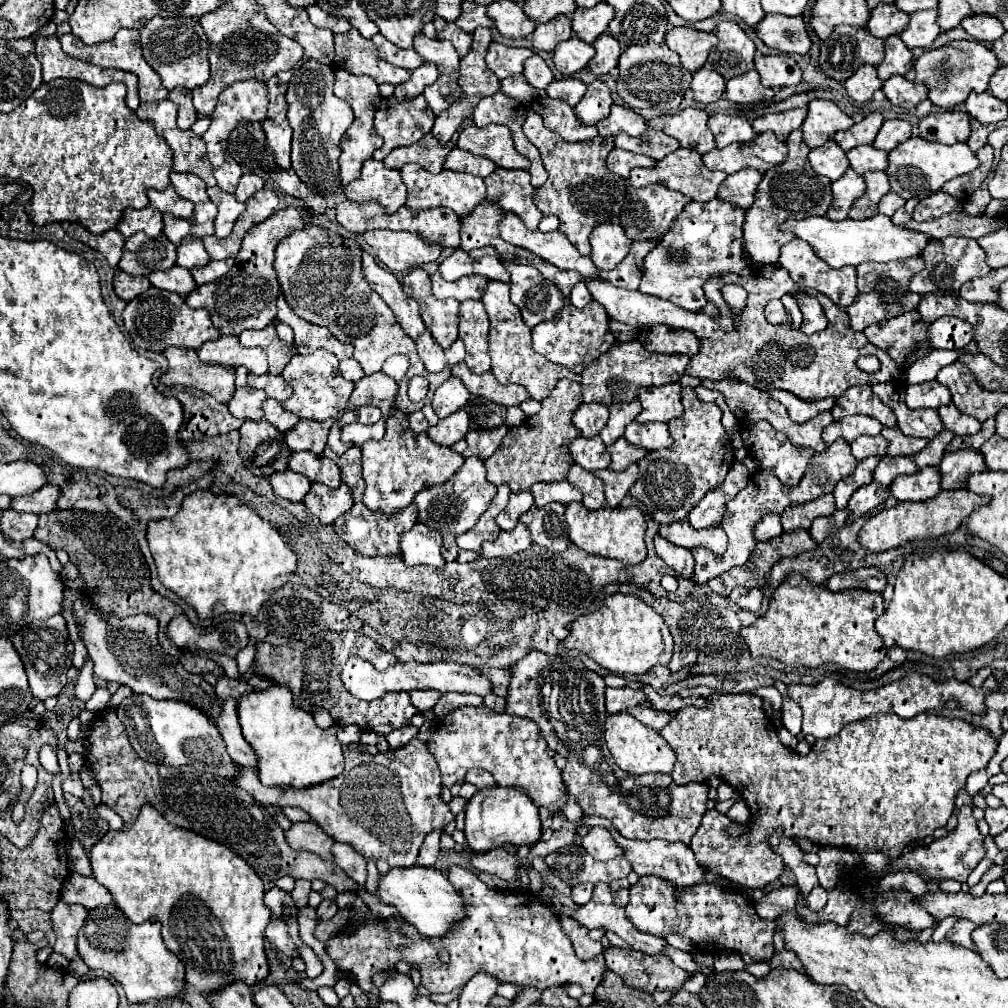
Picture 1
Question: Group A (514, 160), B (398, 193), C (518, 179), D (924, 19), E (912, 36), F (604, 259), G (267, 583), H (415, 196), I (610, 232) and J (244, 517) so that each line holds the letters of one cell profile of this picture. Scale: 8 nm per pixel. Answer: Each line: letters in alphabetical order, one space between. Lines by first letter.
A
B
C
D E
F I
G J
H

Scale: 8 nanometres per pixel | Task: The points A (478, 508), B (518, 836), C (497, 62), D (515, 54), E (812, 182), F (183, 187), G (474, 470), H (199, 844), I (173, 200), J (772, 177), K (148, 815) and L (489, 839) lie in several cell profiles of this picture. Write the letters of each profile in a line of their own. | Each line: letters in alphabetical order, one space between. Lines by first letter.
A G
B L
C D
E J
F
H K
I

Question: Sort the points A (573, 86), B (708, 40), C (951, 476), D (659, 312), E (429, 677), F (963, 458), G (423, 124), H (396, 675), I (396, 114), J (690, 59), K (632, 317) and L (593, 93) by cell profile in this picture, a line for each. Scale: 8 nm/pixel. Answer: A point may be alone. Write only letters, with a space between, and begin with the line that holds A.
A
B J
C F
D K
E H
G I
L

